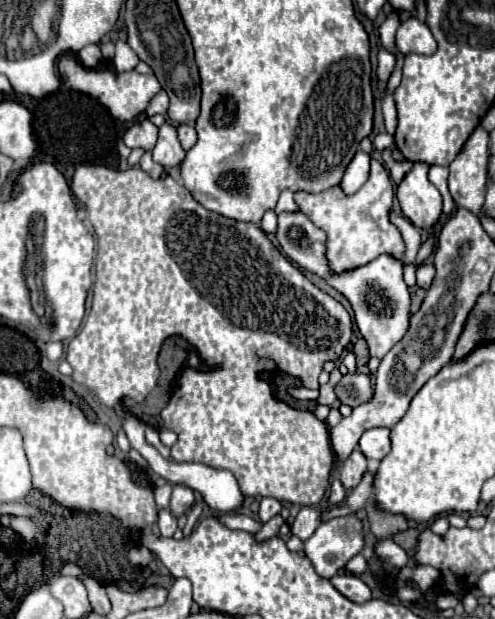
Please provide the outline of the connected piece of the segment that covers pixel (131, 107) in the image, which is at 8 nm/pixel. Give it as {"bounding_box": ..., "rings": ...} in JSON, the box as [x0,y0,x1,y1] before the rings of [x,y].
{"bounding_box":[57,52,160,122],"rings":[[[64,52],[60,56],[60,60],[57,61],[57,67],[60,78],[62,78],[62,84],[66,88],[84,92],[92,98],[100,100],[112,112],[112,116],[116,116],[116,120],[120,120],[120,122],[134,120],[138,114],[142,114],[148,108],[150,100],[160,92],[160,84],[158,84],[154,74],[138,74],[134,70],[114,74],[114,72],[108,72],[108,70],[84,68],[78,62],[77,55],[72,52]]]}

